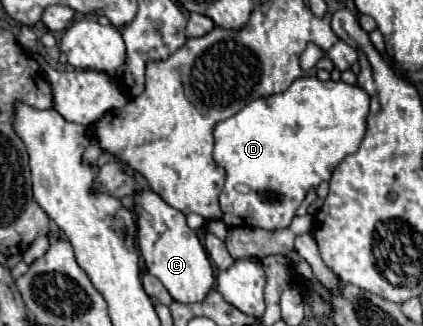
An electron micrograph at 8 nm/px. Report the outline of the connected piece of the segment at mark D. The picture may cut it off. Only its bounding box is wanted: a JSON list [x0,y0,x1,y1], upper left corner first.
[215,77,369,231]

